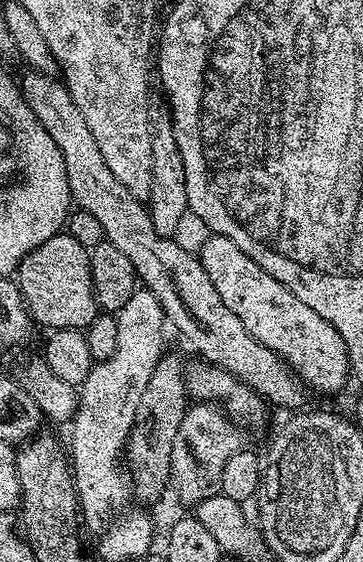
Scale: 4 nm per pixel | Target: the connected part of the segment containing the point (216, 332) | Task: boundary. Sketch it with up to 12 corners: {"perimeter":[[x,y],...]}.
{"perimeter":[[67,86],[23,97],[65,159],[72,202],[101,222],[202,360],[264,402],[303,382],[221,303],[198,256],[157,235],[109,171]]}

